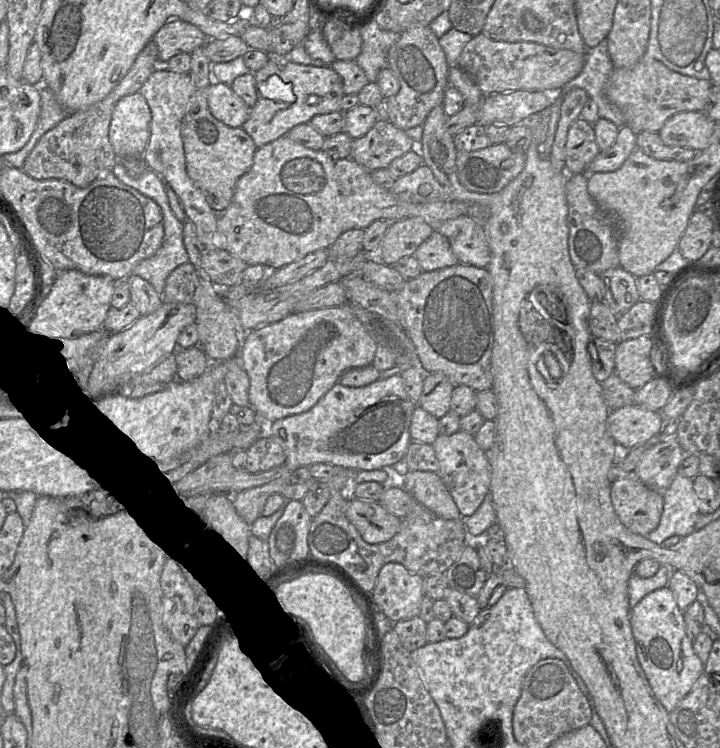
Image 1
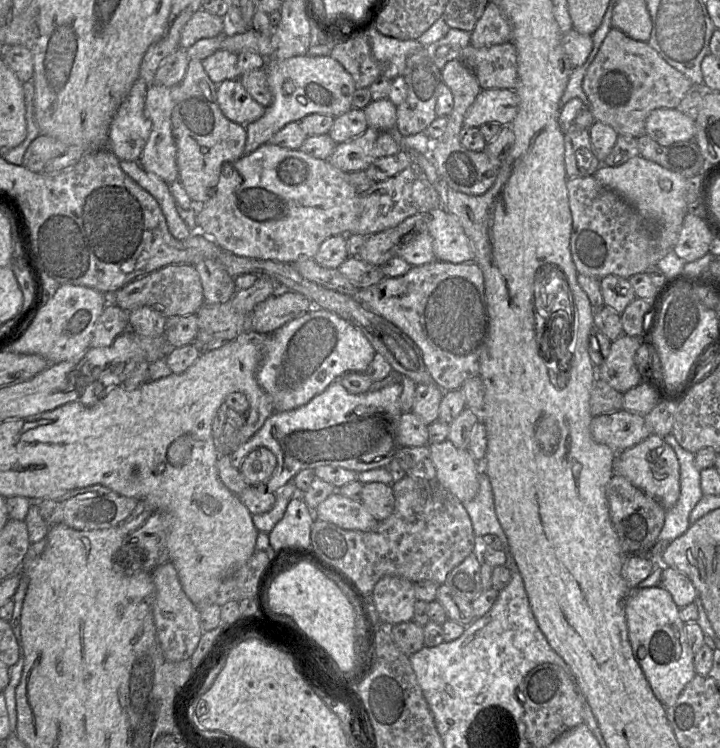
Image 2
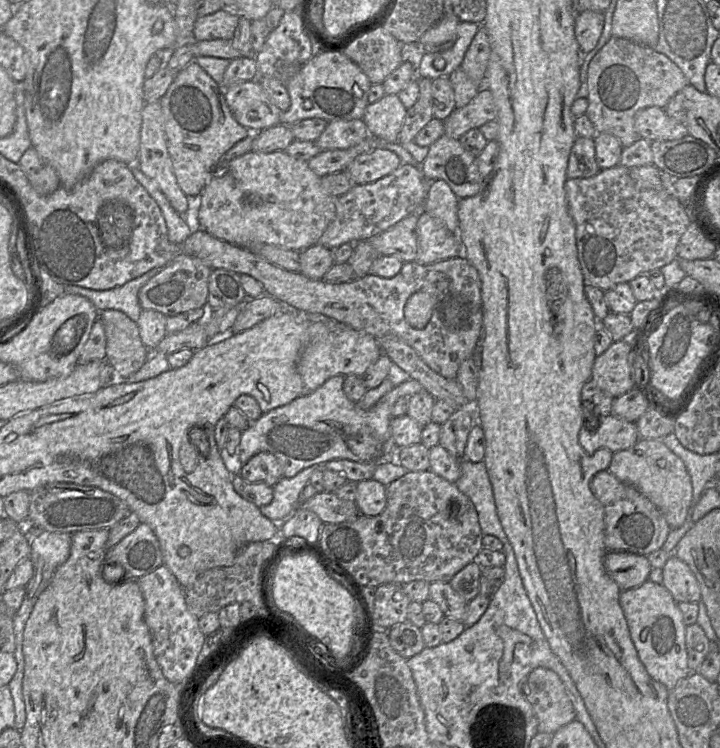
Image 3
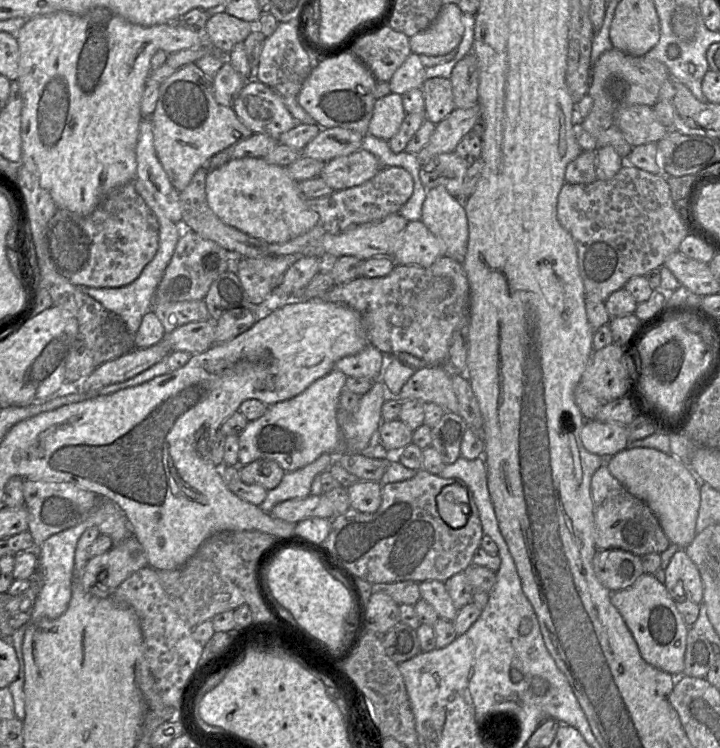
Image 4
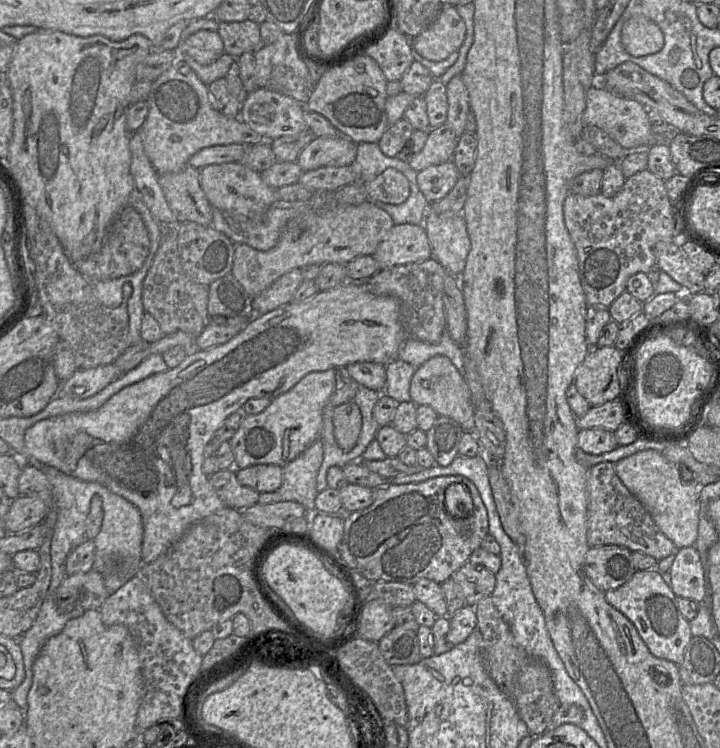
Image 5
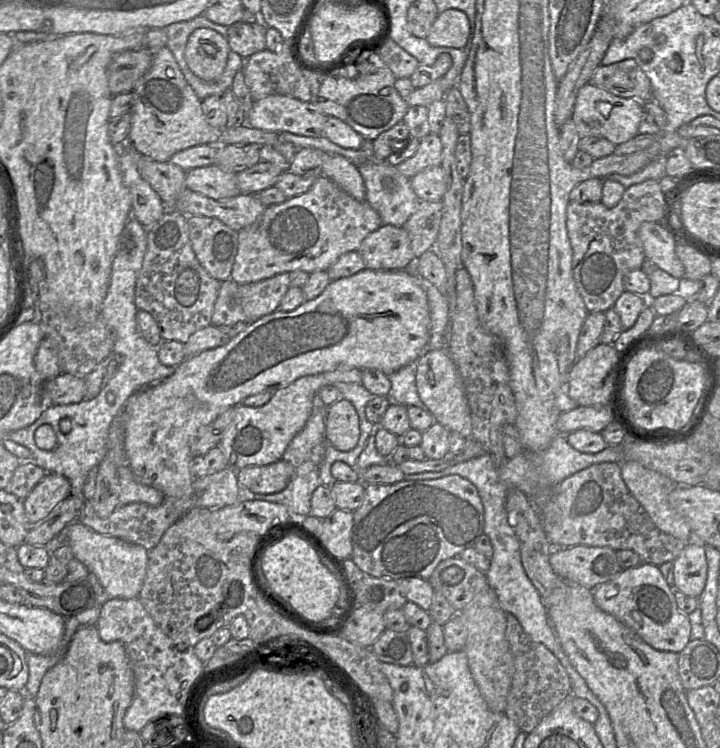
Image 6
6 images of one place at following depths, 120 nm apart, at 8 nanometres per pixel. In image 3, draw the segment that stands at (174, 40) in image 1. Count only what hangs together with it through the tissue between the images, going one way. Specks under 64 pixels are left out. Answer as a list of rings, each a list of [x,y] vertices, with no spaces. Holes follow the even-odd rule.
[[[223,9],[197,18],[192,36],[194,41],[233,38],[240,16],[234,10]]]

